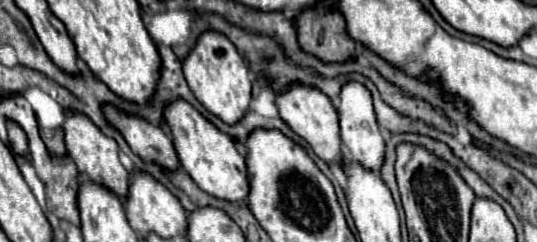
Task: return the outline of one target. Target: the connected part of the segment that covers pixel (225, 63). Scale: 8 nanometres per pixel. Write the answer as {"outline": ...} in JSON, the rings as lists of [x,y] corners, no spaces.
{"outline":[[[212,28],[202,32],[196,46],[182,60],[182,70],[190,90],[206,110],[210,110],[214,116],[218,116],[226,124],[234,124],[240,120],[240,116],[248,108],[254,78],[244,58],[240,56],[238,48],[224,34]]]}

